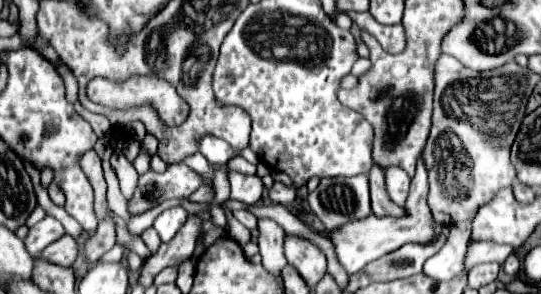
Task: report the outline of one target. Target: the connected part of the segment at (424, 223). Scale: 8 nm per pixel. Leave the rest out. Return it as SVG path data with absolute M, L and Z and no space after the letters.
M421 155L417 161L417 173L411 179L411 195L421 195L421 201L409 203L407 217L393 219L393 217L377 217L371 213L365 219L355 219L355 221L349 221L349 223L333 229L333 231L327 231L327 237L331 239L331 243L335 247L337 261L343 265L343 269L349 275L355 275L357 271L361 271L361 267L365 267L373 259L379 259L381 255L387 255L387 253L399 249L403 243L427 243L427 241L431 241L437 235L437 229L431 223L431 211L427 207L427 191L429 191L429 181L427 181L425 161Z

